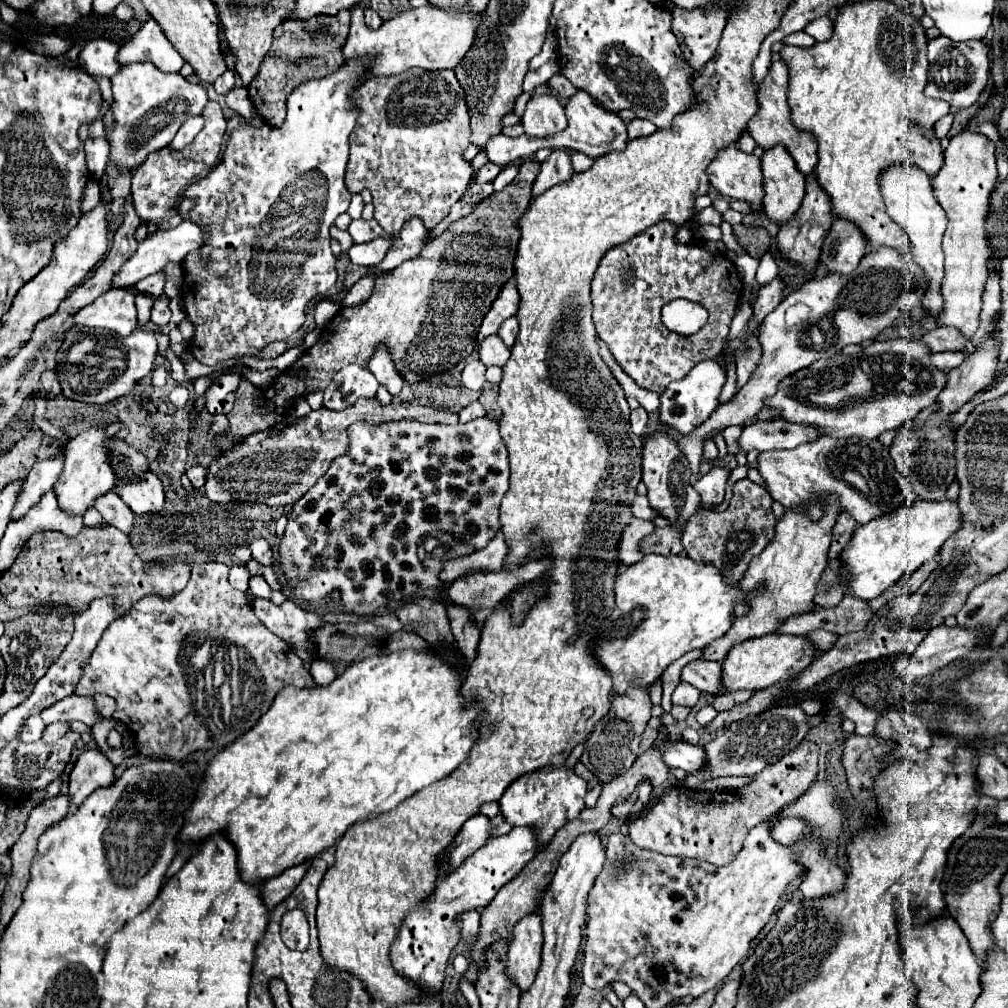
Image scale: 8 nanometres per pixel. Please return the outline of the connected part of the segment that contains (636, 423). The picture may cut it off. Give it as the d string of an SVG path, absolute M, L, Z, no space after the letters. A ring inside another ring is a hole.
M644 408L632 410L632 414L630 414L630 426L632 426L632 430L634 430L636 436L644 436L646 424L648 424L648 414L646 414L646 410L644 410Z

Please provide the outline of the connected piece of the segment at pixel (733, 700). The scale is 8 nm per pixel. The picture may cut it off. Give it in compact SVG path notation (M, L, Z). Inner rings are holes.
M750 690L726 692L726 694L716 696L716 698L714 698L714 702L712 702L712 706L714 706L718 712L722 712L722 710L730 710L730 708L734 708L734 706L744 704L746 700L750 700L750 696L752 696L752 694L754 694L754 692L750 692Z

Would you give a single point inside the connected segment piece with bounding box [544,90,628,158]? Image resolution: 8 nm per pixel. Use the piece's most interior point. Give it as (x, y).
(591, 129)

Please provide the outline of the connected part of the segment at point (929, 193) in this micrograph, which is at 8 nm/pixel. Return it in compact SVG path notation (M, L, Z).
M888 166L888 170L880 172L880 190L886 202L888 216L894 222L898 222L898 226L908 234L908 238L914 244L912 258L916 264L924 268L924 274L930 282L930 288L922 298L922 306L928 310L928 314L936 318L942 308L940 282L944 276L944 254L940 244L942 244L942 234L946 230L946 218L944 218L942 206L936 202L930 176L916 166Z

